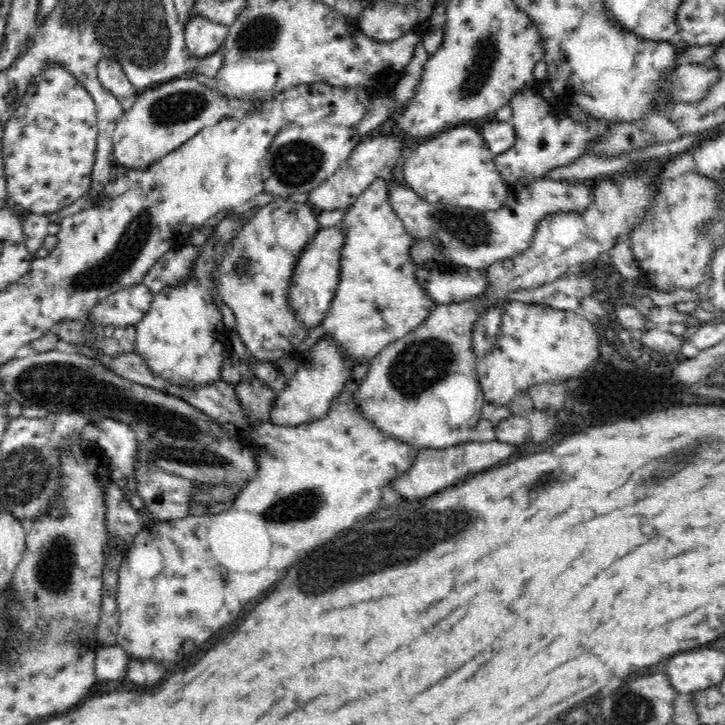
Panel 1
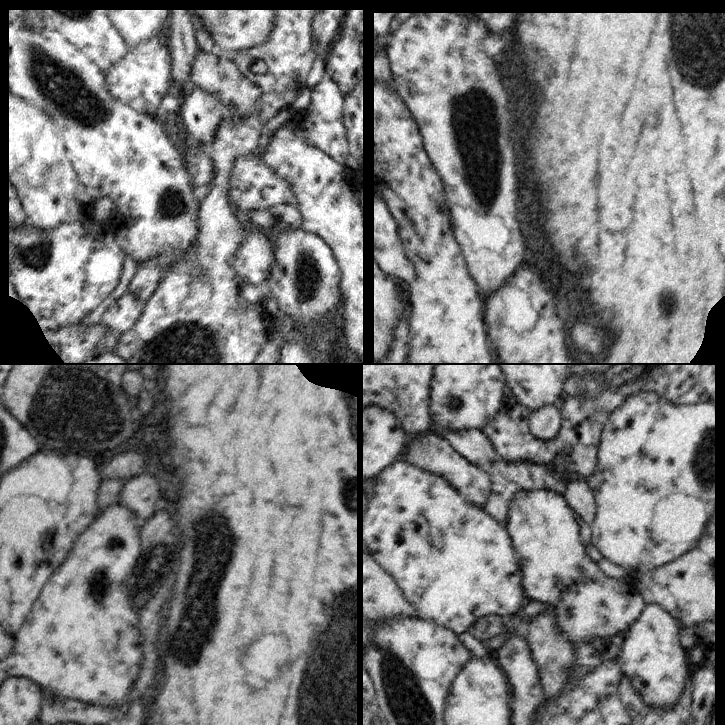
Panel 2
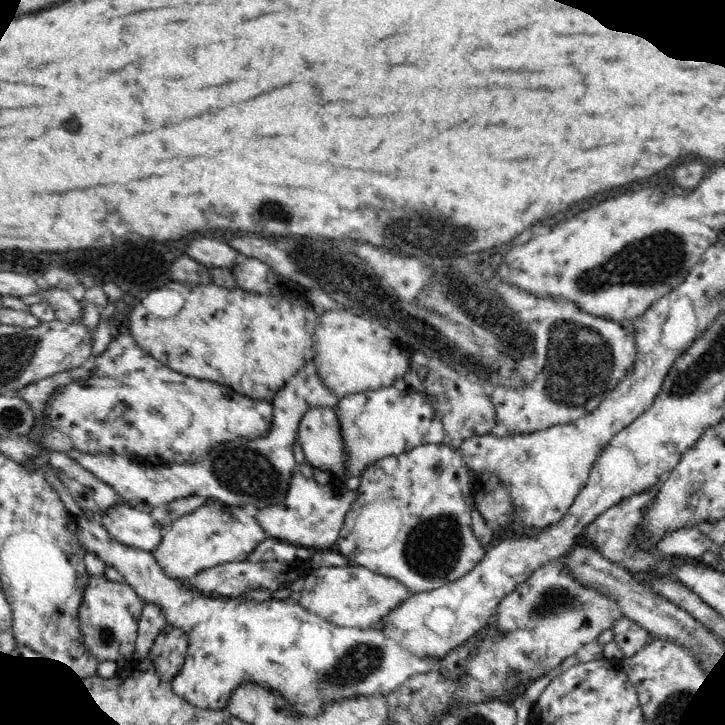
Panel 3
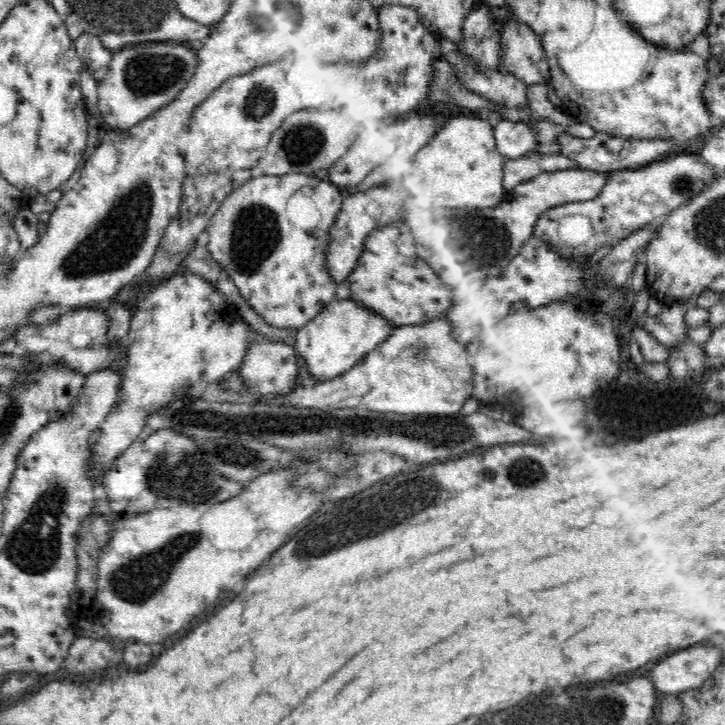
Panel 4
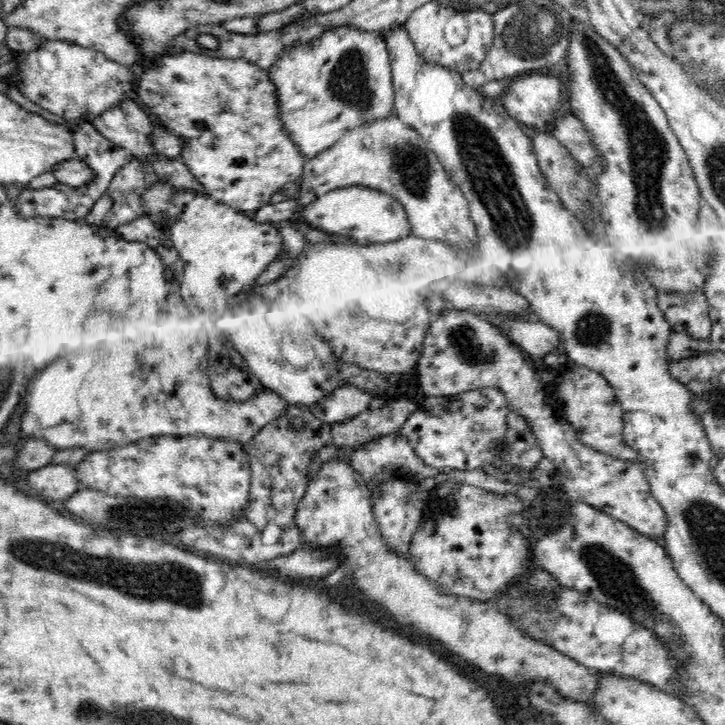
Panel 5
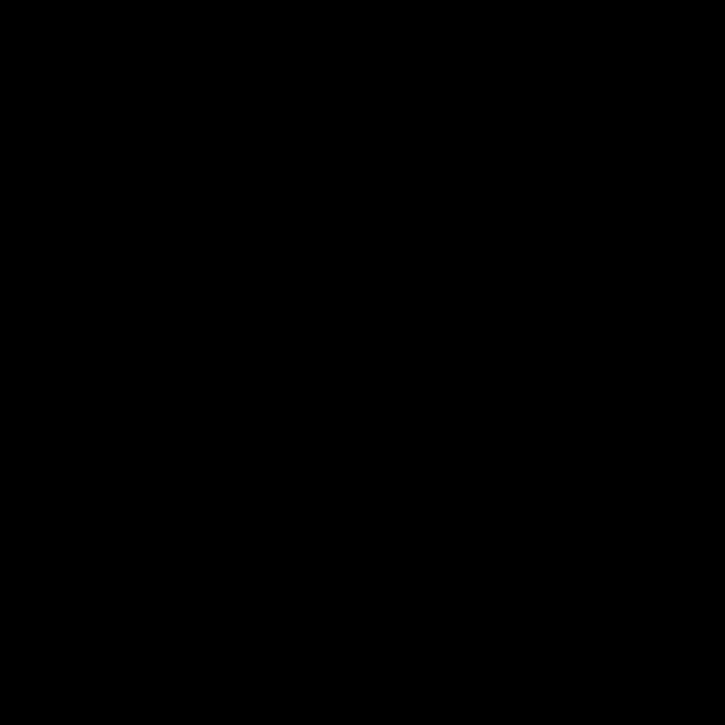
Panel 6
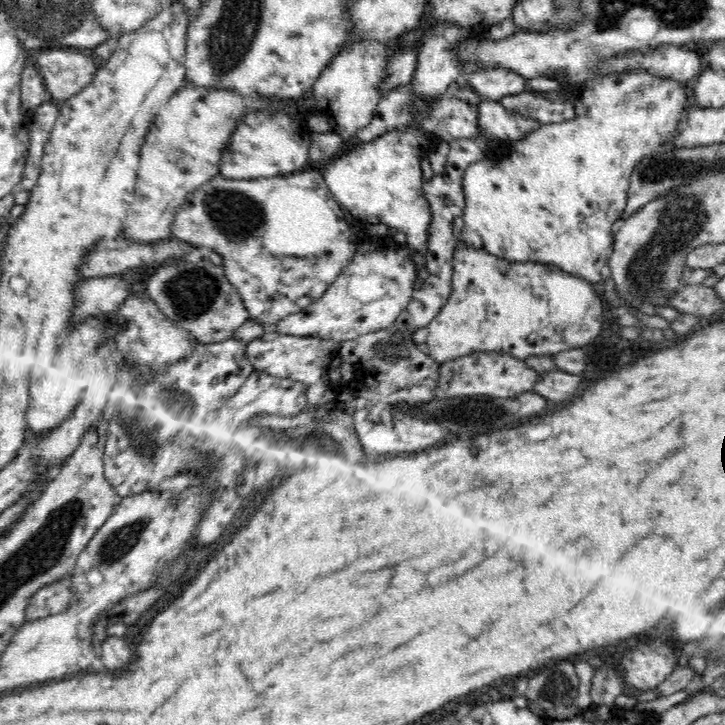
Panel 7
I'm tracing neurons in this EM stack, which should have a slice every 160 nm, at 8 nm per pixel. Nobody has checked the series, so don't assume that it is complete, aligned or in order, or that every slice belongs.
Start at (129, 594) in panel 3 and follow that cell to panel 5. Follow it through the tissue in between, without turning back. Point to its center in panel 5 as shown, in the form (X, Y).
(88, 80)

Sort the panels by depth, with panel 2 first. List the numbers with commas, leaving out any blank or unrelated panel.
2, 5, 7, 3, 4, 1

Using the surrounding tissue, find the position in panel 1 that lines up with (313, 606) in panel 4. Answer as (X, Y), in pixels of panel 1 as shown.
(338, 633)

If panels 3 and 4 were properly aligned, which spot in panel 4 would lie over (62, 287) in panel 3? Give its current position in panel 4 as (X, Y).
(700, 367)

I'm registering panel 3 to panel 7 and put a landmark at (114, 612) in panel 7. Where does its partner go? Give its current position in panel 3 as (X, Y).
(672, 195)

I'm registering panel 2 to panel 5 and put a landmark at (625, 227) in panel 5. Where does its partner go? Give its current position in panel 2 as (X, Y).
(51, 227)

